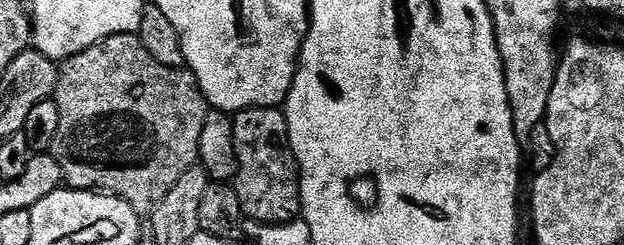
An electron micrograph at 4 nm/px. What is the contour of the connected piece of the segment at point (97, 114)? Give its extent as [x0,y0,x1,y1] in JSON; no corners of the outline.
[51,35,206,214]

